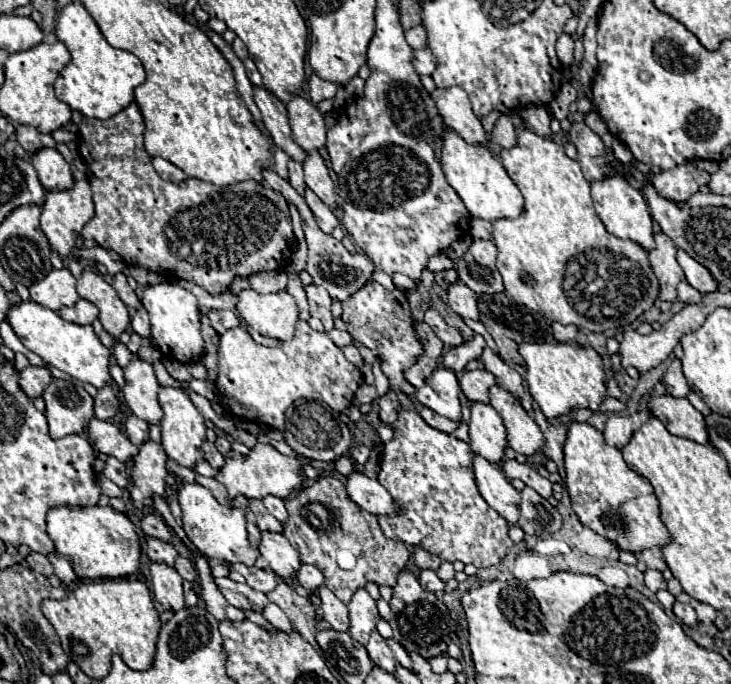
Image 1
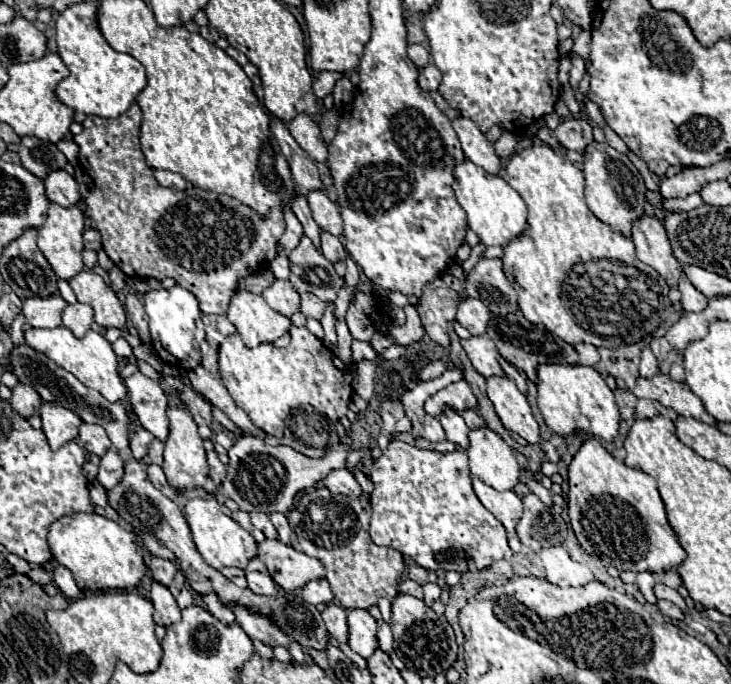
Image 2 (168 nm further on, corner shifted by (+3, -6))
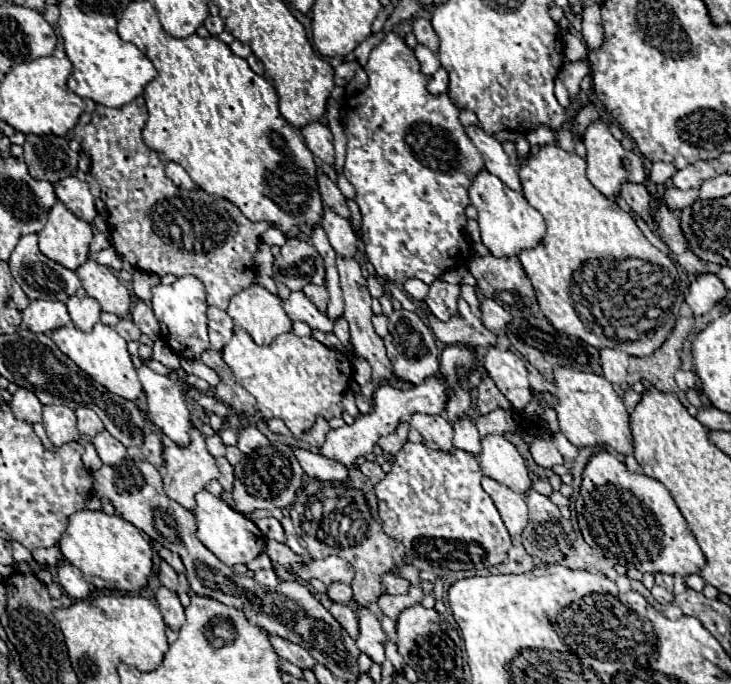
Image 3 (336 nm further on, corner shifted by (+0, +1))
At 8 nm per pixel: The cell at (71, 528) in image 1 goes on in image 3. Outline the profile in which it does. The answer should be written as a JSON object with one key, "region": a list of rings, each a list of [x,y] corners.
{"region":[[[81,510],[69,518],[69,524],[59,540],[61,554],[67,562],[77,566],[83,577],[97,589],[133,593],[147,584],[153,570],[153,550],[139,528],[123,520],[119,514],[105,514],[103,510]]]}

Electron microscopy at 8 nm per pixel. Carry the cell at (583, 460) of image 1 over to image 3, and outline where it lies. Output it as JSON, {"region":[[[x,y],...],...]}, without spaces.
{"region":[[[597,450],[591,454],[583,470],[581,490],[575,498],[575,512],[581,534],[591,548],[599,548],[605,556],[615,556],[617,562],[631,564],[639,572],[663,572],[687,576],[699,572],[705,564],[705,556],[669,490],[659,480],[643,472],[631,472],[625,466],[625,462],[619,462],[619,458],[607,450]]]}

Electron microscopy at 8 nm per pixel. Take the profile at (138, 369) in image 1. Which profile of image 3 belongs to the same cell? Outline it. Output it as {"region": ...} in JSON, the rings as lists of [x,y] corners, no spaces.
{"region":[[[145,364],[137,368],[139,382],[147,396],[147,416],[153,424],[157,424],[165,436],[169,436],[175,444],[189,444],[189,428],[191,418],[189,410],[183,402],[181,382],[169,376],[161,376],[147,368]]]}

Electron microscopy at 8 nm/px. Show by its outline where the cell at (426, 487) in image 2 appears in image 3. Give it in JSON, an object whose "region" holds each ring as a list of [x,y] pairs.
{"region":[[[405,442],[403,448],[395,454],[395,464],[391,466],[391,472],[379,484],[375,484],[379,518],[383,522],[385,534],[403,542],[409,558],[441,570],[473,570],[505,562],[511,548],[511,536],[493,500],[481,488],[481,478],[483,474],[477,458],[465,450],[441,452],[429,448],[425,442]]]}

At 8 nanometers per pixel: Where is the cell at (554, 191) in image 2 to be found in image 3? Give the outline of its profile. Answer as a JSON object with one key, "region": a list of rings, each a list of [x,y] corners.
{"region":[[[543,144],[535,154],[531,154],[525,164],[519,168],[519,178],[521,178],[521,186],[523,186],[523,196],[527,198],[527,202],[539,210],[543,216],[545,216],[545,224],[547,224],[547,232],[541,240],[541,244],[537,244],[535,248],[529,248],[529,250],[523,250],[519,254],[519,262],[527,274],[527,278],[531,280],[533,284],[533,290],[535,290],[535,296],[537,296],[537,304],[539,304],[539,310],[543,312],[543,316],[561,332],[565,334],[571,334],[571,336],[577,336],[581,338],[583,342],[595,346],[595,348],[617,348],[621,352],[627,352],[631,356],[649,356],[655,348],[659,348],[663,344],[663,340],[669,336],[677,316],[679,316],[679,304],[681,304],[681,292],[679,292],[679,274],[677,274],[677,268],[675,264],[663,254],[659,252],[645,236],[643,232],[639,230],[639,226],[635,224],[635,220],[631,218],[629,212],[621,210],[615,202],[607,200],[605,196],[601,196],[593,184],[587,180],[585,176],[585,170],[587,170],[587,162],[583,158],[579,158],[577,154],[571,154],[571,152],[565,152],[561,150],[557,144]]]}

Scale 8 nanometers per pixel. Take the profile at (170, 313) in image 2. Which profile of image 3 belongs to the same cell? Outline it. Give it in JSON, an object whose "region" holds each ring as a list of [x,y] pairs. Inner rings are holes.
{"region":[[[195,276],[177,278],[173,284],[157,284],[153,290],[153,312],[157,322],[161,324],[161,338],[173,348],[179,358],[201,358],[201,354],[210,347],[207,325],[207,302],[205,302],[205,288],[201,280]],[[163,328],[167,336],[163,336]]]}

